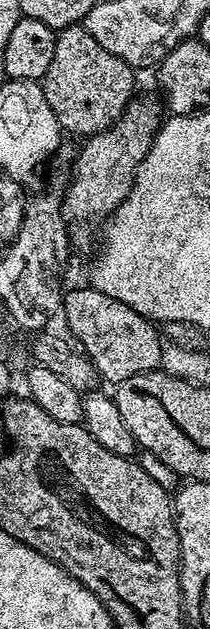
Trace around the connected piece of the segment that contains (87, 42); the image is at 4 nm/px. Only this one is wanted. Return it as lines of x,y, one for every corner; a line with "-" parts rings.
83,25
67,26
56,35
54,57
42,79
46,104
50,104
60,121
61,131
91,136
113,126
133,101
137,93
136,74
126,60
114,56
114,52
106,52

